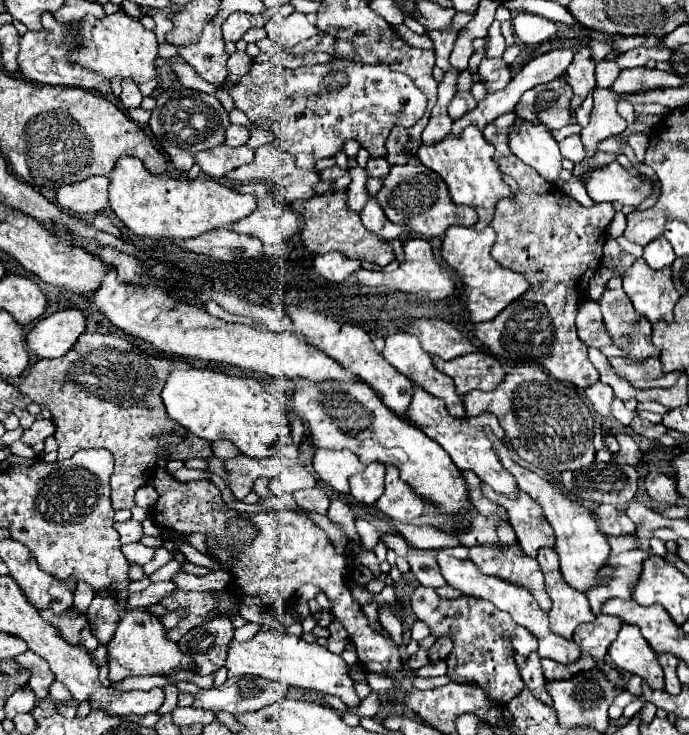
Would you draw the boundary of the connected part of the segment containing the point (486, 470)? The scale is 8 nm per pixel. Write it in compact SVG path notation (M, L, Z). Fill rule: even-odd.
M415 385L413 389L415 389L415 393L413 393L413 401L411 401L409 413L407 413L409 419L411 419L425 435L429 435L431 439L435 439L435 441L451 455L453 463L455 463L461 471L473 471L475 475L479 475L479 479L481 479L483 483L491 485L495 493L501 493L501 495L505 495L505 497L509 497L509 499L517 499L519 493L521 493L519 487L517 487L517 481L515 481L515 477L501 465L501 461L499 461L499 457L497 457L497 453L495 453L495 449L493 449L493 441L491 441L491 439L485 435L485 431L483 431L483 427L491 427L493 435L495 435L503 445L507 445L507 447L511 449L511 445L509 445L509 441L507 441L507 437L505 437L505 433L503 433L499 421L495 419L495 415L483 413L483 415L479 415L479 417L469 417L469 419L465 419L465 421L459 421L459 419L455 419L455 417L447 411L447 407L445 407L445 403L443 403L441 399L429 395L427 391L423 391L423 389L417 387L417 385Z

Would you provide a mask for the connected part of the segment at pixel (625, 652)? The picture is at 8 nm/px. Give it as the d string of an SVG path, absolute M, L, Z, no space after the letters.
M623 625L615 639L615 665L621 671L643 677L651 689L663 689L663 669L659 667L657 655L651 651L649 643L643 639L641 631L633 625Z

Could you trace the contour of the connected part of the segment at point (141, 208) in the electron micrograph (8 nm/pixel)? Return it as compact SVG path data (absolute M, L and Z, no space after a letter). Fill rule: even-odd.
M121 157L109 173L109 207L135 235L189 239L247 217L255 207L253 195L241 195L215 179L171 179L151 175L139 159Z

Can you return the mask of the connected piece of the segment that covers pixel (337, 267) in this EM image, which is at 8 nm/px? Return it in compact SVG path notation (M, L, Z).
M325 253L325 255L315 255L313 259L313 267L315 271L325 277L331 283L343 283L351 273L355 273L361 267L361 261L353 261L347 259L341 253Z

